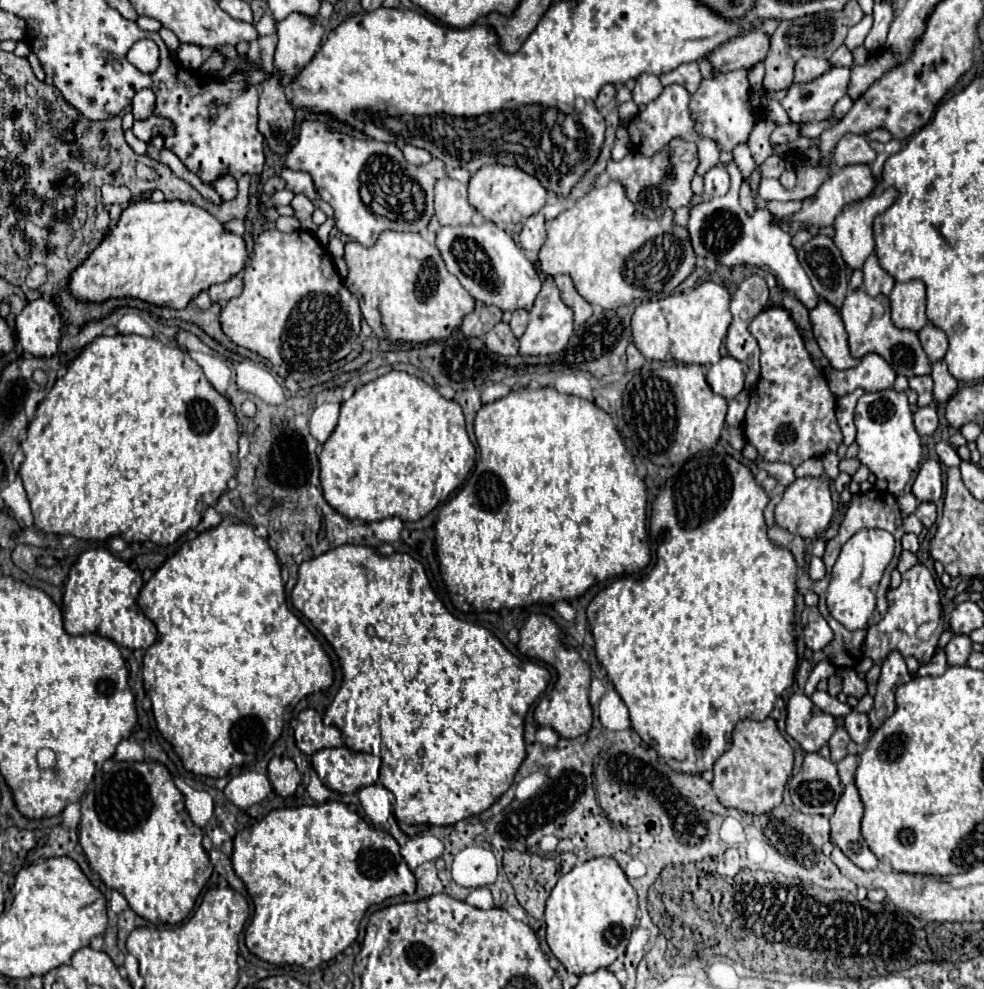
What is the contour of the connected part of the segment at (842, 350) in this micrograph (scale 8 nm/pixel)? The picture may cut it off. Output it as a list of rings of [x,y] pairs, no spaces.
[[[820,299],[818,305],[810,309],[810,323],[814,327],[814,337],[822,353],[828,357],[834,369],[850,369],[858,365],[858,359],[854,359],[848,351],[846,329],[838,307]]]

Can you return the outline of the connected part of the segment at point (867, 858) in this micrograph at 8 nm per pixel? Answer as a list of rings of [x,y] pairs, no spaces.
[[[850,783],[840,795],[836,811],[830,817],[830,837],[854,865],[864,871],[874,871],[878,867],[878,859],[862,837],[862,815],[864,805],[860,801],[856,785]]]

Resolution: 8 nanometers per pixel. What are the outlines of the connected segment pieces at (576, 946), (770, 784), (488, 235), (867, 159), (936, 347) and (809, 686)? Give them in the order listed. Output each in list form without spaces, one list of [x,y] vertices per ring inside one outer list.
[[[596,857],[578,863],[570,873],[560,877],[546,901],[544,921],[548,925],[548,947],[568,973],[594,973],[618,959],[630,939],[636,911],[636,891],[612,857]]]
[[[774,719],[738,721],[732,733],[732,747],[714,763],[712,789],[724,807],[740,809],[752,815],[764,815],[782,803],[782,793],[792,775],[794,753]]]
[[[484,223],[480,227],[476,225],[462,225],[462,227],[442,227],[440,233],[436,235],[436,247],[442,253],[442,259],[452,275],[458,277],[458,281],[464,285],[464,289],[476,299],[482,301],[484,305],[494,305],[502,311],[516,311],[516,309],[526,309],[530,311],[534,305],[534,299],[540,293],[540,279],[530,263],[530,259],[524,255],[520,247],[516,247],[512,235],[506,231],[498,229],[494,223]]]
[[[846,133],[836,149],[834,149],[834,163],[838,167],[846,167],[852,163],[872,163],[876,157],[876,151],[868,145],[864,135],[856,135],[856,133]]]
[[[928,323],[928,325],[918,333],[918,337],[920,337],[922,349],[926,351],[926,355],[928,355],[928,359],[930,359],[932,363],[944,359],[944,355],[946,355],[946,351],[948,351],[948,339],[946,339],[946,335],[944,335],[942,329],[938,329],[938,327],[934,327],[934,325]]]
[[[821,661],[816,664],[810,674],[810,679],[804,687],[804,693],[810,697],[814,691],[816,691],[816,686],[821,680],[828,679],[836,672],[836,667],[830,663],[830,661]]]

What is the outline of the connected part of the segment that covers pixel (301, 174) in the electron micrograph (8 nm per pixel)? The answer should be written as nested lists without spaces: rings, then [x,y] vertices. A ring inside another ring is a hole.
[[[284,167],[280,177],[286,181],[286,189],[290,189],[292,193],[302,193],[302,195],[310,197],[312,201],[318,199],[318,193],[316,193],[316,187],[314,187],[314,181],[312,181],[310,173],[306,173],[306,171],[292,171],[292,169]]]

